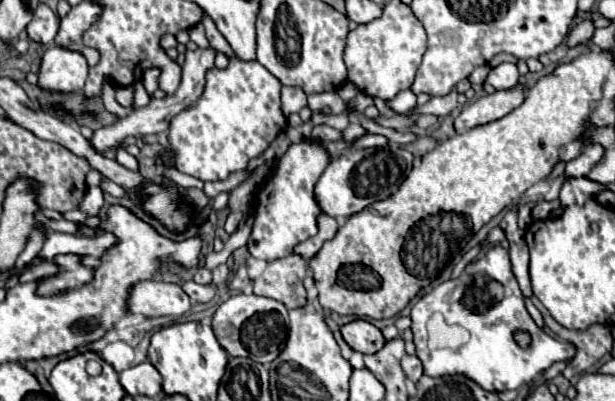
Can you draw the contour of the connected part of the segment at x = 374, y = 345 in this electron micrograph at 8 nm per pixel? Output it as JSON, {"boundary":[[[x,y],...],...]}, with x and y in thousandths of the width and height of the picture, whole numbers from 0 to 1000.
{"boundary":[[[579,796],[579,800],[569,800],[563,805],[556,820],[556,840],[559,850],[576,870],[576,875],[585,875],[585,880],[611,880],[624,865],[624,840],[618,830],[615,815],[608,815],[605,805],[592,800],[592,796]]]}

